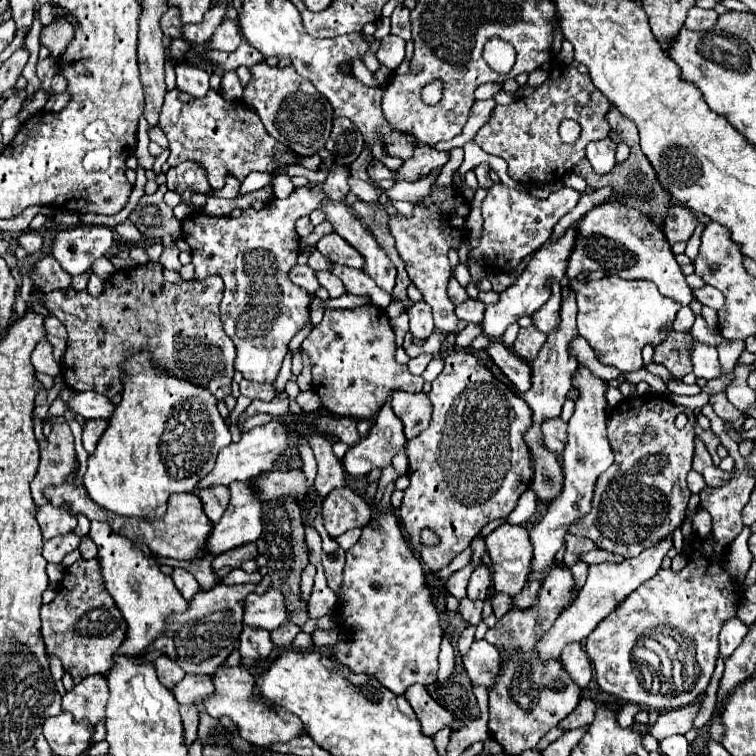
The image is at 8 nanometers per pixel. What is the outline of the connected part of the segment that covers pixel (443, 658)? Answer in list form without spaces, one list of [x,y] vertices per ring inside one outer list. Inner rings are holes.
[[[444,636],[442,640],[442,652],[440,652],[440,670],[438,670],[438,684],[444,682],[454,668],[454,650],[450,646],[450,640]]]

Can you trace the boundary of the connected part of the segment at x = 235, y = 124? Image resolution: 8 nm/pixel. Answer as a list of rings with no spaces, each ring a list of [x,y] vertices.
[[[178,88],[166,92],[158,126],[168,138],[168,164],[178,166],[186,160],[198,162],[208,170],[212,190],[220,190],[224,186],[226,174],[234,174],[238,180],[244,180],[244,176],[252,170],[276,172],[278,166],[294,164],[294,152],[266,132],[252,108],[242,102],[228,102],[216,92],[208,92],[204,98],[192,98],[178,92]]]

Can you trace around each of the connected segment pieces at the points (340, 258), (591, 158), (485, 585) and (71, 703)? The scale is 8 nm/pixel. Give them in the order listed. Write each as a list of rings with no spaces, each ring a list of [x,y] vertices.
[[[336,232],[324,236],[324,238],[318,242],[318,250],[320,250],[324,256],[328,256],[332,262],[336,262],[336,264],[364,270],[362,254],[360,254],[354,246],[350,246],[344,238],[340,238]]]
[[[612,138],[590,142],[586,146],[586,158],[598,174],[608,174],[616,166],[616,142]]]
[[[480,564],[480,566],[472,572],[472,578],[470,578],[470,584],[468,584],[468,596],[470,596],[472,600],[474,600],[474,598],[484,600],[490,584],[492,584],[492,580],[490,580],[490,570],[488,570],[484,564]]]
[[[104,674],[86,676],[62,698],[64,712],[70,712],[74,720],[88,720],[92,724],[90,746],[106,738],[106,728],[104,728],[106,700],[108,700],[108,686]]]

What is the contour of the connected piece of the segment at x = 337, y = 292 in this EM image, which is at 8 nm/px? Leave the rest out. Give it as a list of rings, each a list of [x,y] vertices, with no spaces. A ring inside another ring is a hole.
[[[318,272],[318,282],[330,292],[330,298],[338,298],[338,296],[344,296],[346,294],[346,288],[342,284],[342,280],[338,280],[332,272]]]

